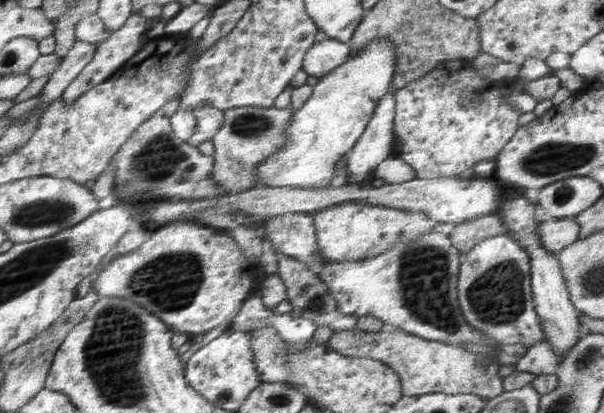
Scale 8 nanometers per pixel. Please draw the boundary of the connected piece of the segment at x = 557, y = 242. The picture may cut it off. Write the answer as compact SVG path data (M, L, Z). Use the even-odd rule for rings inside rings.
M570 216L567 218L544 219L539 227L539 234L542 237L543 245L552 252L560 253L570 244L579 239L579 221Z

